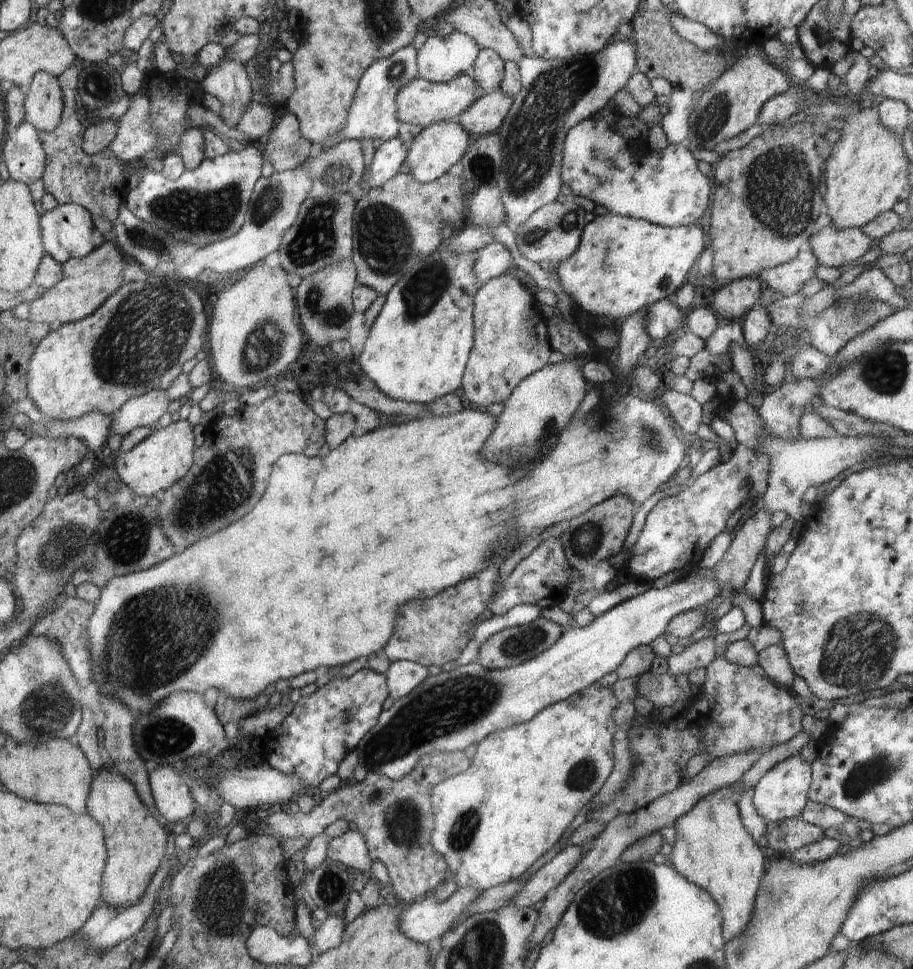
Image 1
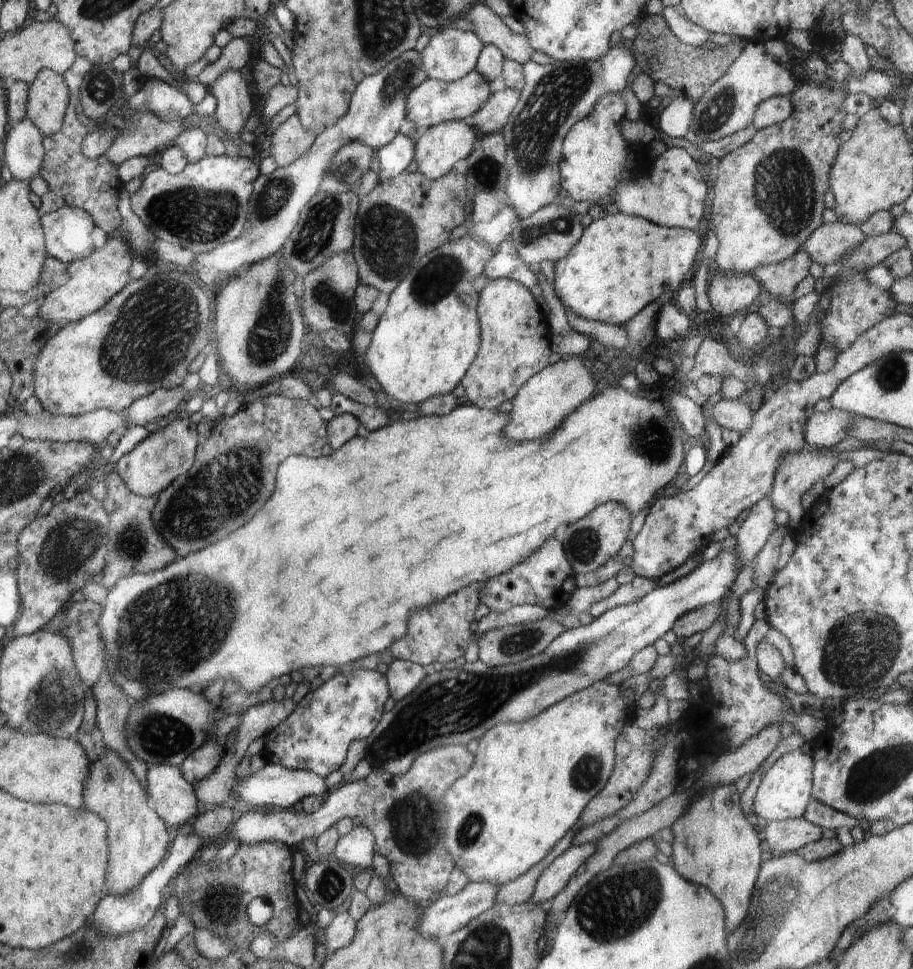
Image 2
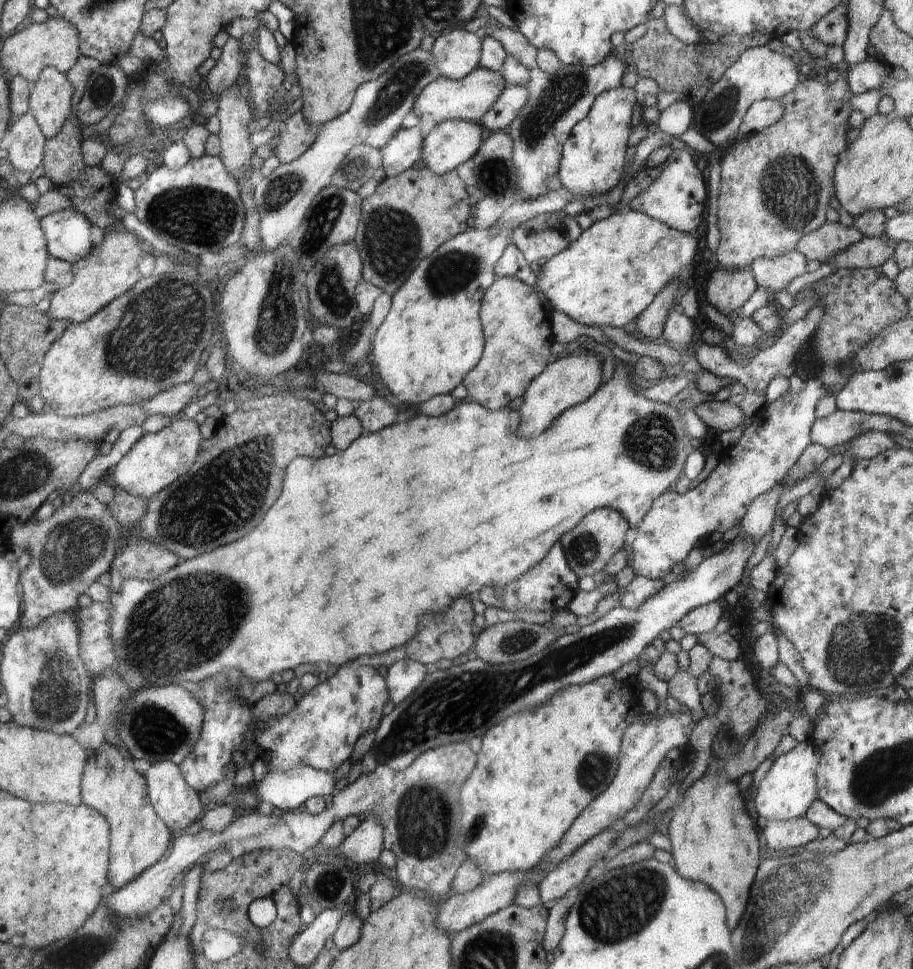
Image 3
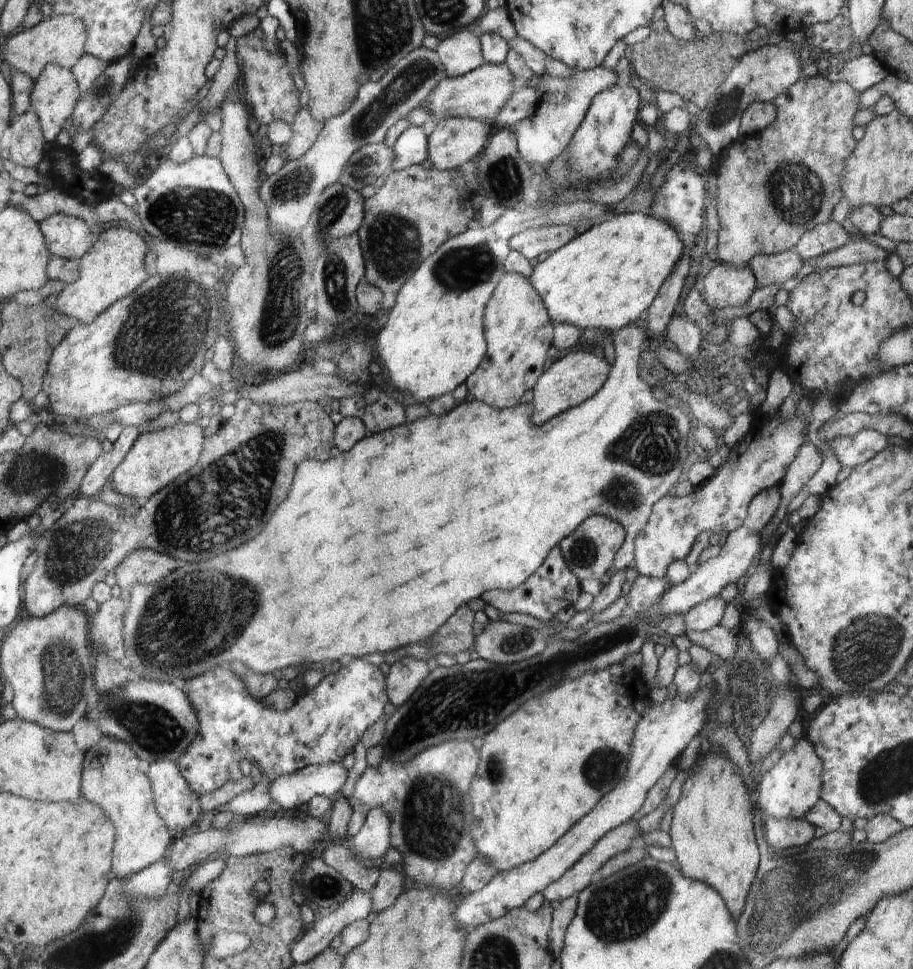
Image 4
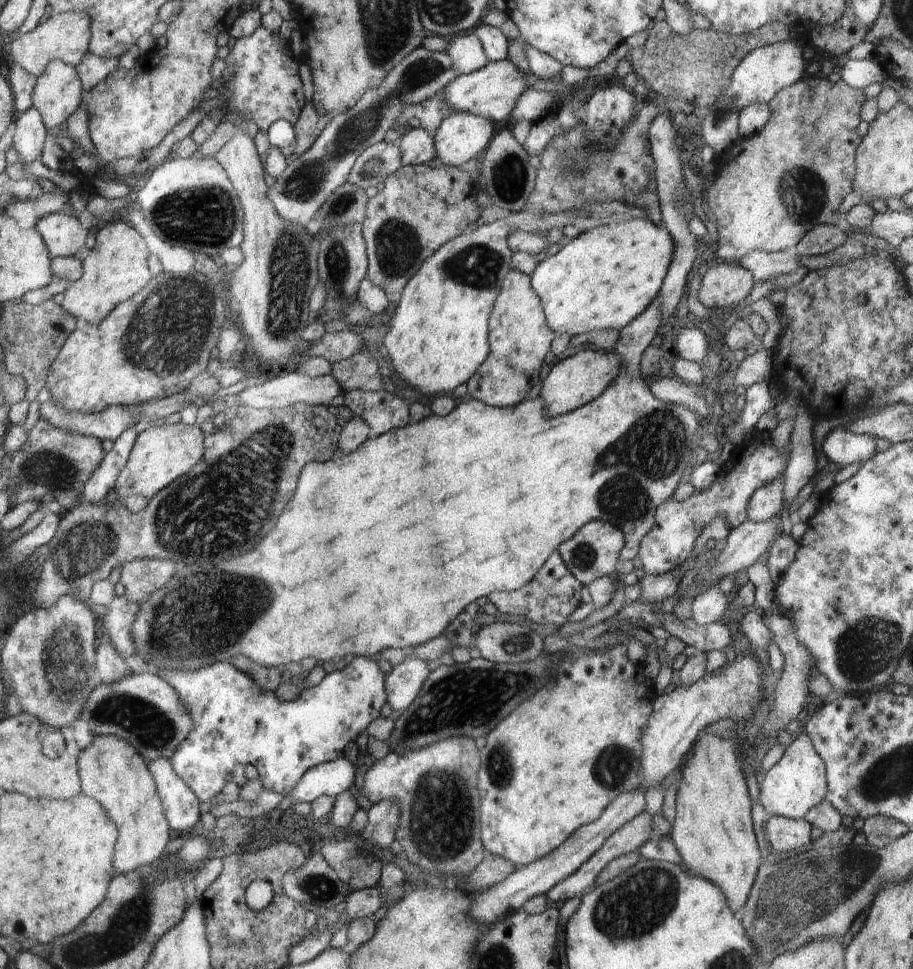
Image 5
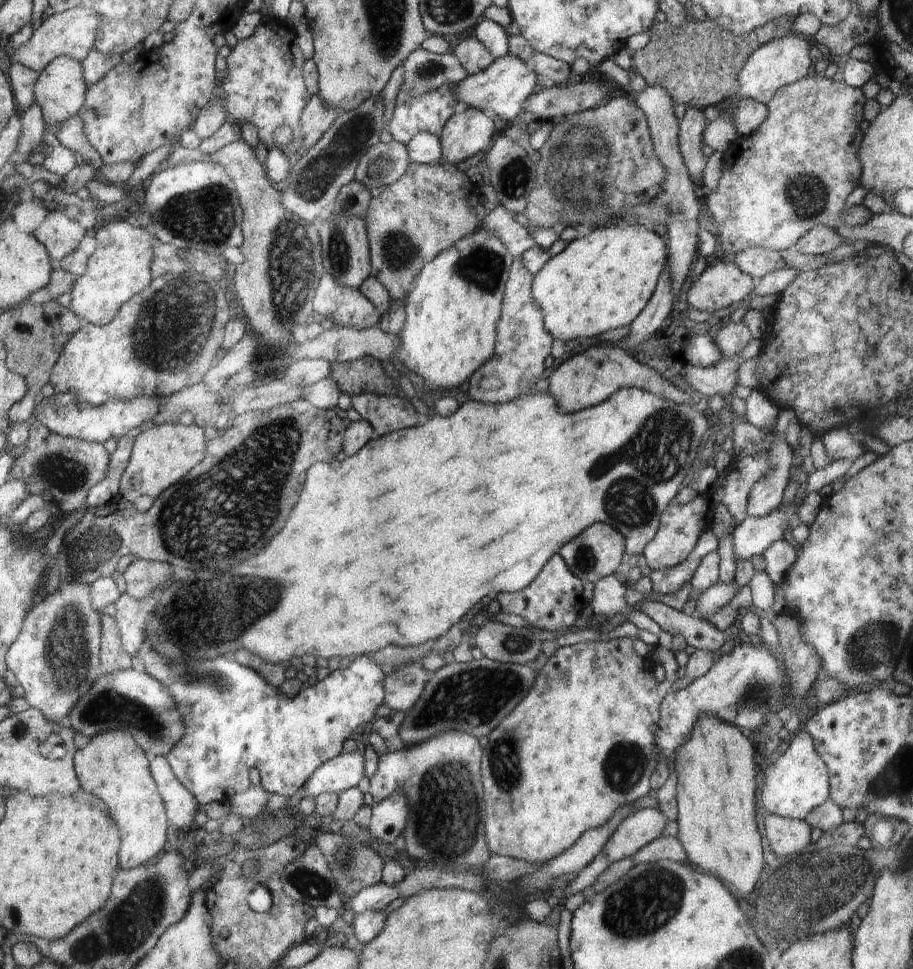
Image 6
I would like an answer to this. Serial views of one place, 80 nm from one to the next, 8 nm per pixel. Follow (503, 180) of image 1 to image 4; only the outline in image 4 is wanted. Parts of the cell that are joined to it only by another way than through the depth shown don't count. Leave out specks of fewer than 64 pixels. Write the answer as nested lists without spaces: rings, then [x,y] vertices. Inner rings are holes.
[[[601,66],[583,71],[575,69],[570,80],[544,74],[538,87],[535,88],[537,104],[528,110],[526,118],[512,128],[517,138],[517,149],[522,158],[530,166],[532,164],[540,164],[543,167],[550,165],[569,145],[594,96],[614,84],[619,84],[616,70],[606,70]]]

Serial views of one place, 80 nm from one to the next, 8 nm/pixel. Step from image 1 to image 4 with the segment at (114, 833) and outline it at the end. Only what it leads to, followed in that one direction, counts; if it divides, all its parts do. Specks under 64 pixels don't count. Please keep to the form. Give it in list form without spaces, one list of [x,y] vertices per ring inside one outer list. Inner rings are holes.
[[[103,735],[90,750],[82,763],[82,796],[102,804],[106,816],[118,824],[118,848],[114,848],[114,874],[124,878],[132,872],[144,870],[152,862],[160,861],[168,850],[172,838],[166,823],[155,807],[153,790],[148,775],[138,768],[137,754],[129,744]]]

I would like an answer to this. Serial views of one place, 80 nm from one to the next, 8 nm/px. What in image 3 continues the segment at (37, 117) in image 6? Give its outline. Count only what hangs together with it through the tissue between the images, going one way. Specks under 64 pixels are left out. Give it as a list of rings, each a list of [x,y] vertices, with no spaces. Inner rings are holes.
[[[28,111],[24,116],[15,119],[10,134],[5,148],[6,157],[16,173],[32,173],[44,160],[46,138],[38,121]]]

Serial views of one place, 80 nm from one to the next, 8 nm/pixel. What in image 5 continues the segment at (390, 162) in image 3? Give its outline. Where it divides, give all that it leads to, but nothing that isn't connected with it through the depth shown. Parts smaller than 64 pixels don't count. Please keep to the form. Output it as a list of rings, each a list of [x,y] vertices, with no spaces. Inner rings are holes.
[[[410,129],[397,142],[402,151],[402,165],[427,165],[437,154],[434,139],[426,129]]]

